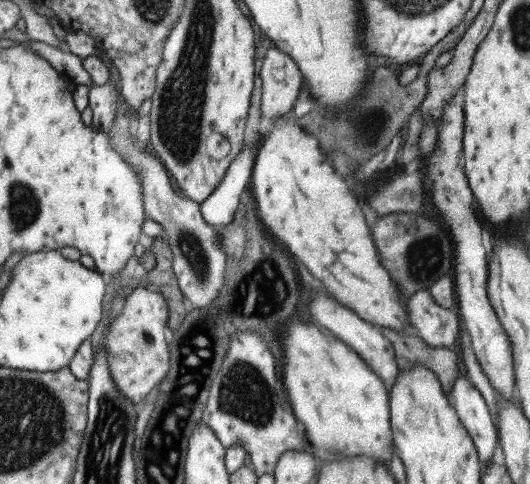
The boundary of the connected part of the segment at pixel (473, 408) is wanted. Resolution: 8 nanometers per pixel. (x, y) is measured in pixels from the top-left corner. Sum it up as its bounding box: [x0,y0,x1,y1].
[448,375,498,468]

